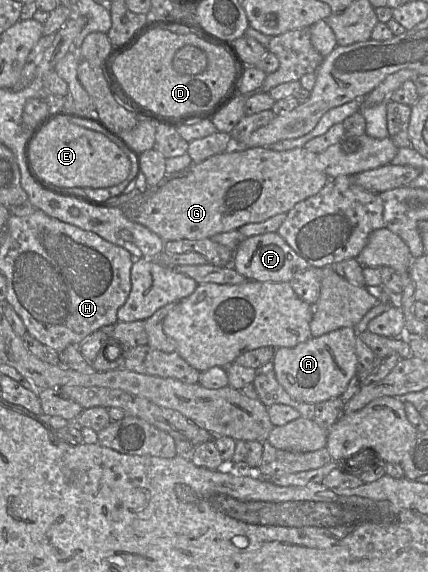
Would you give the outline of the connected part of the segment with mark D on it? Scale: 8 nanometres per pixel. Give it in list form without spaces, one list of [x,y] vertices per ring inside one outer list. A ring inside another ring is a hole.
[[[155,28],[147,32],[131,49],[120,54],[112,70],[122,91],[133,101],[165,117],[184,117],[213,108],[227,95],[235,72],[229,52],[190,32],[177,32],[168,28]]]

